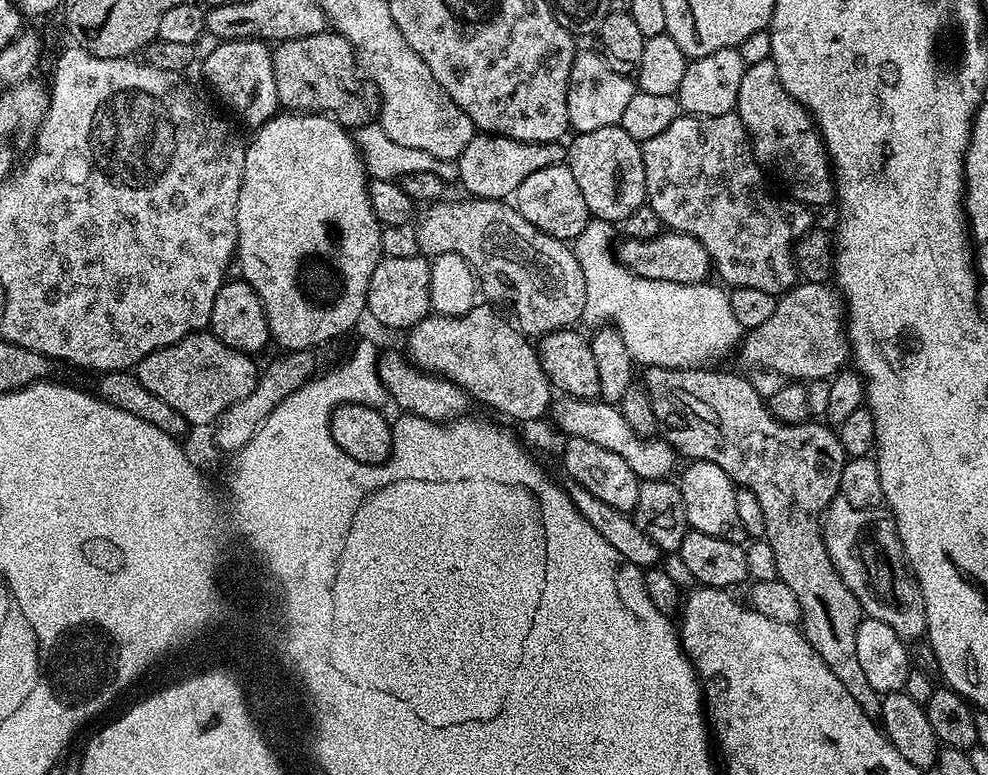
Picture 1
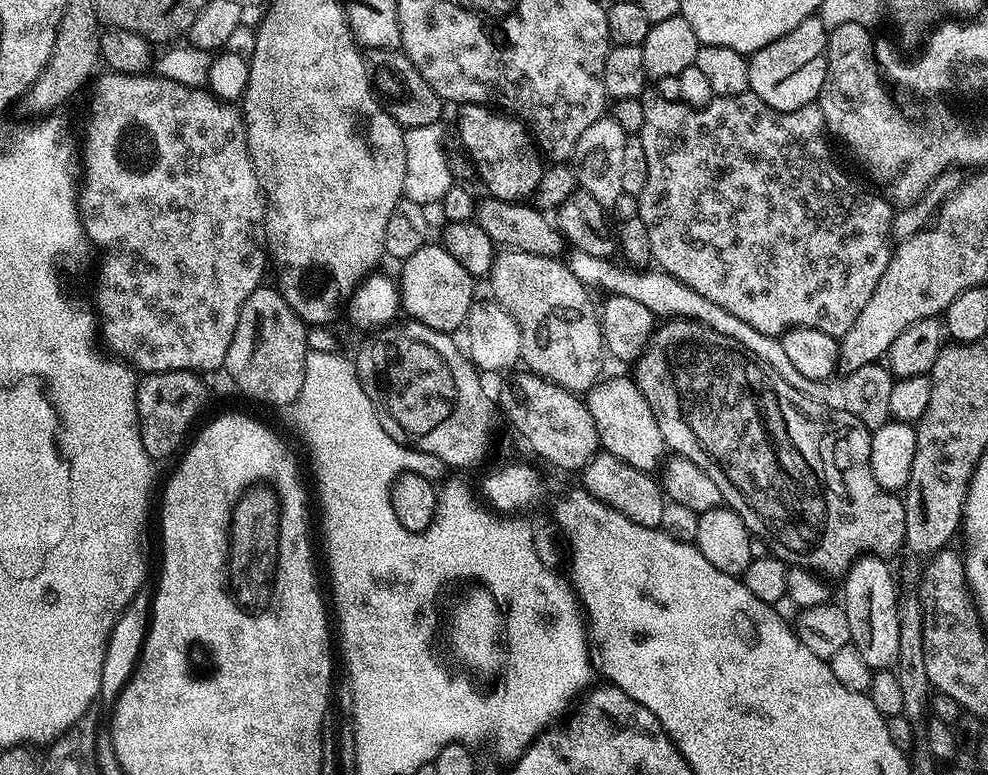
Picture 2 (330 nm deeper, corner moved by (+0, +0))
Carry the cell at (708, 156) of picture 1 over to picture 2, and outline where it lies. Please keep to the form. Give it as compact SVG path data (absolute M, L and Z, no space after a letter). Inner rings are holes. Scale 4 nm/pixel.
M646 90L638 97L643 111L642 130L639 138L642 150L646 150L646 186L639 194L639 216L646 224L650 238L651 259L660 264L663 271L678 278L690 290L698 290L702 298L718 302L722 310L730 310L734 318L742 318L754 330L777 338L793 330L811 330L842 338L862 314L862 306L870 302L870 296L878 286L894 255L892 236L893 205L883 195L872 192L852 192L848 176L836 165L832 157L832 144L828 123L819 103L813 102L798 110L783 112L774 110L762 102L753 92L737 96L718 96L709 99L705 108L691 108L683 99L671 101L655 90Z

